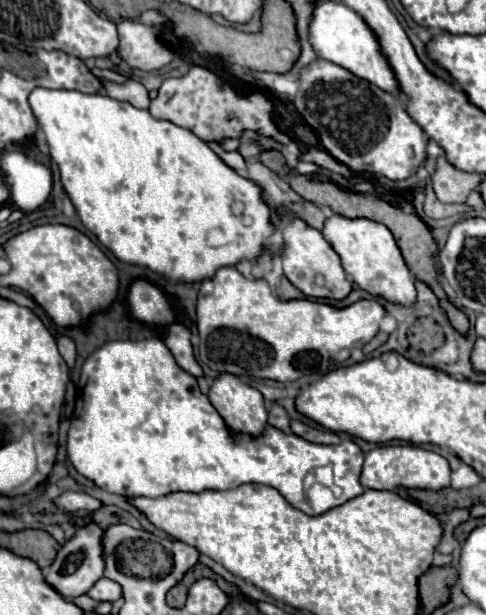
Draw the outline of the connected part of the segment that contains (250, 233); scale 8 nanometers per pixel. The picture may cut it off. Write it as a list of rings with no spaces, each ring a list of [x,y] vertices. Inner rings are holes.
[[[35,88],[29,94],[29,106],[33,110],[33,116],[37,120],[39,130],[45,134],[45,142],[49,146],[49,156],[51,160],[59,166],[61,174],[61,184],[63,190],[67,192],[69,200],[73,202],[77,216],[81,218],[83,226],[97,236],[97,240],[113,252],[113,256],[121,262],[127,264],[139,264],[147,266],[153,272],[159,272],[171,280],[185,280],[185,282],[201,282],[207,276],[213,276],[217,268],[221,266],[235,266],[239,260],[247,258],[253,260],[263,252],[263,242],[271,236],[273,226],[271,226],[271,210],[265,206],[261,200],[261,190],[257,184],[253,184],[247,178],[241,178],[235,174],[223,160],[201,140],[197,138],[191,130],[181,128],[169,120],[159,120],[149,114],[149,110],[141,110],[131,106],[129,102],[115,100],[107,94],[83,94],[83,92],[73,92],[73,90],[47,90],[47,88]]]

